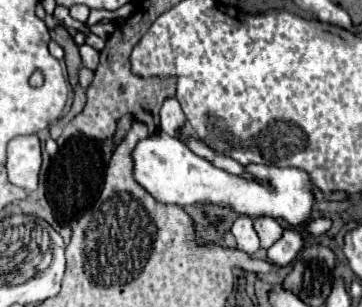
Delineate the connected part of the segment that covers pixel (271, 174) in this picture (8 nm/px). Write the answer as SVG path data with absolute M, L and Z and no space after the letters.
M160 131L138 141L130 157L134 163L136 183L144 187L158 201L174 203L174 205L194 205L194 203L230 205L238 213L248 213L252 217L260 217L260 215L268 215L274 219L280 217L288 225L294 225L294 227L310 219L310 211L314 203L314 197L310 193L312 181L300 169L276 169L276 167L264 167L264 165L248 165L246 167L248 171L272 183L274 191L268 191L266 187L254 181L244 181L236 175L216 169L212 163L196 157L182 141Z

